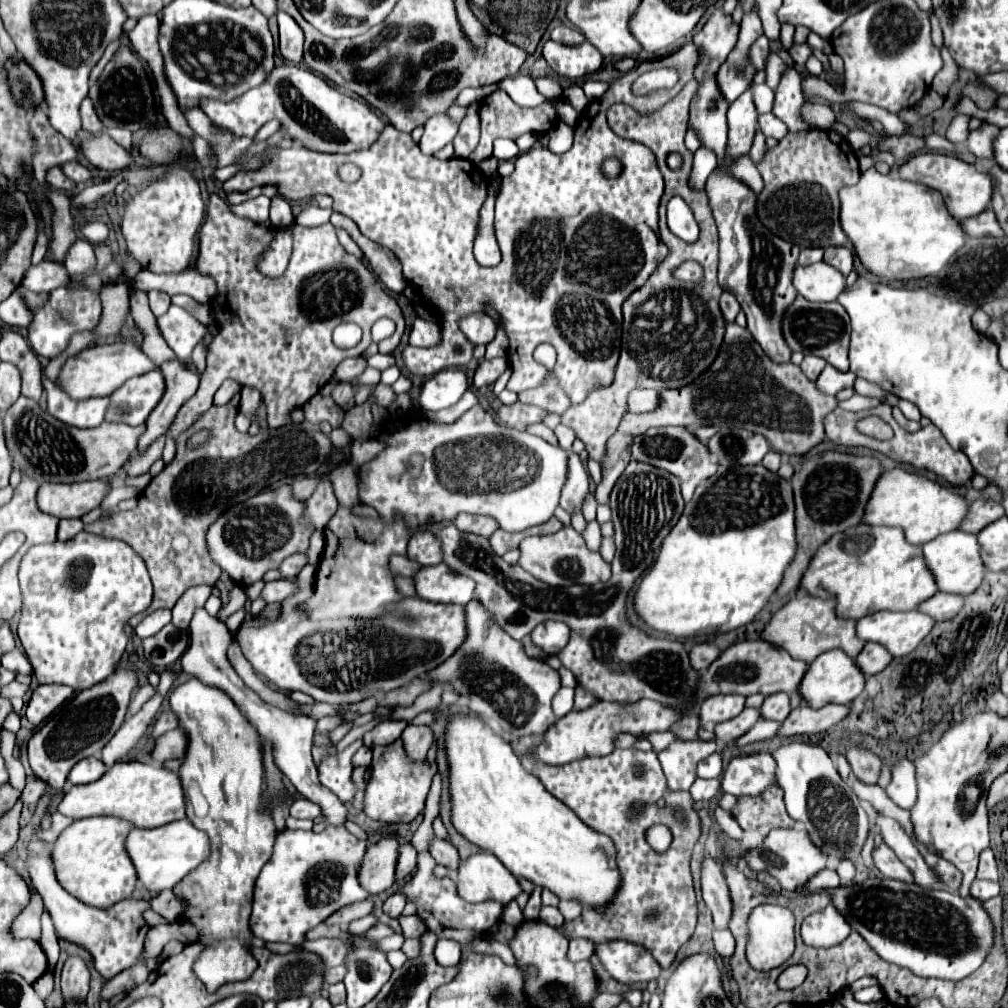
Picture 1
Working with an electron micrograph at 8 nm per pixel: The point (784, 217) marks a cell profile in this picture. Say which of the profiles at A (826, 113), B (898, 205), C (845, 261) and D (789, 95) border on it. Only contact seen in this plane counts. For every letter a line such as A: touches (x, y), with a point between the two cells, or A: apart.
A: touches (823, 128)
B: touches (839, 209)
C: touches (836, 245)
D: touches (801, 130)

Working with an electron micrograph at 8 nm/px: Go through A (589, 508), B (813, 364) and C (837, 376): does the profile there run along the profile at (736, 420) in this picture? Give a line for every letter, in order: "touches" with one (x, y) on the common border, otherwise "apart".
A: touches (595, 498)
B: touches (805, 374)
C: touches (823, 391)

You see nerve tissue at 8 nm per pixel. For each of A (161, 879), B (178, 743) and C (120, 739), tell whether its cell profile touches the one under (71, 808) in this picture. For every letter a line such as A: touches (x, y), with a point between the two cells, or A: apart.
A: touches (159, 826)
B: touches (153, 761)
C: touches (117, 761)

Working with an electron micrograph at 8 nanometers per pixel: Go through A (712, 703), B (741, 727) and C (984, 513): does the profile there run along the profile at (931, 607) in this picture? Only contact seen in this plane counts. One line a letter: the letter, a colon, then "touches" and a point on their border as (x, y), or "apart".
A: apart
B: apart
C: apart

